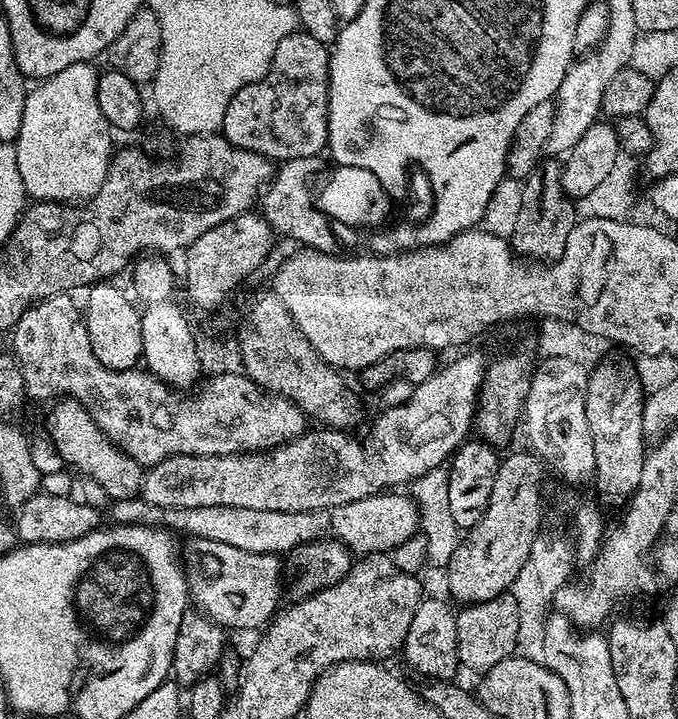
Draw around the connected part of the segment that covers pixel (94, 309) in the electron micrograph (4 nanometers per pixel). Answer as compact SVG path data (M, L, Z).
M101 282L87 289L86 323L90 334L90 346L94 350L94 358L98 358L102 366L110 370L130 370L137 367L142 360L141 309L129 293L128 297L122 289L115 288L112 284L115 283Z

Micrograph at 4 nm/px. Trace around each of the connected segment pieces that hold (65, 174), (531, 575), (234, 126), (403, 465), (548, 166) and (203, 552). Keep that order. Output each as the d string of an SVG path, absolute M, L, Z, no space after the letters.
M86 60L71 64L29 91L14 147L25 193L33 201L87 202L106 178L108 161L114 155L114 129L102 118L98 106L96 66Z
M539 536L530 548L525 565L511 583L508 594L514 598L514 604L518 609L518 638L515 653L528 661L542 662L544 620L556 599L557 590L571 579L572 560L574 561L574 554L569 543L567 546L562 540Z
M303 30L291 32L278 42L267 74L230 98L223 136L235 148L262 154L273 162L321 155L328 147L329 67L329 45Z
M468 352L450 361L445 368L444 365L437 367L426 382L413 387L408 401L379 413L380 417L373 422L368 437L361 444L352 437L355 435L347 431L320 426L315 429L317 432L306 430L288 444L267 452L239 456L171 456L145 471L140 496L147 504L167 508L246 506L246 510L319 512L337 508L346 502L358 502L358 498L374 496L377 492L399 489L399 484L411 485L420 475L441 467L469 439L474 428L476 402L480 384L484 381L485 367L486 360L476 352Z
M544 158L536 169L523 181L520 192L520 209L516 212L516 221L512 224L510 245L513 253L533 262L551 262L557 260L566 250L566 238L575 226L578 213L571 196L563 190L561 161L556 158Z
M192 538L187 543L182 548L182 567L188 577L188 595L196 592L192 604L225 630L263 629L281 607L280 596L276 593L276 571L280 568L281 557L238 550L238 546L226 546L226 542Z

